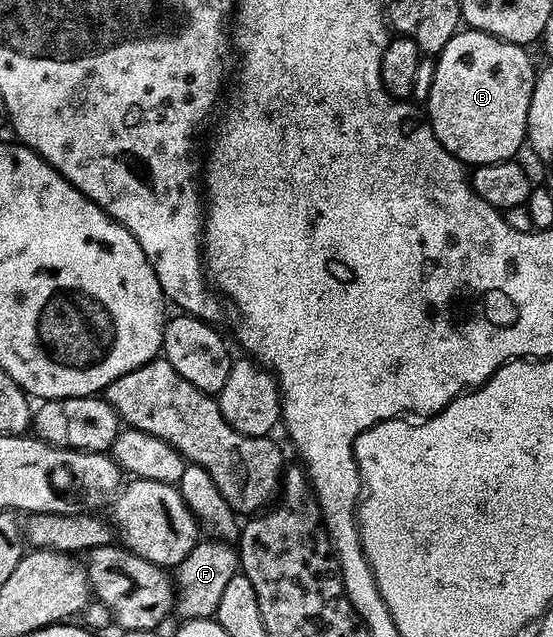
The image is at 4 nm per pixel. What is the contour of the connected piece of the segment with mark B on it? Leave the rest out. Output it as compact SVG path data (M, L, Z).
M460 29L435 59L435 76L425 102L425 114L431 120L437 141L441 141L441 145L460 163L505 163L514 160L518 156L515 154L525 147L529 105L537 78L537 67L531 64L527 51L526 46L506 43L484 31Z

